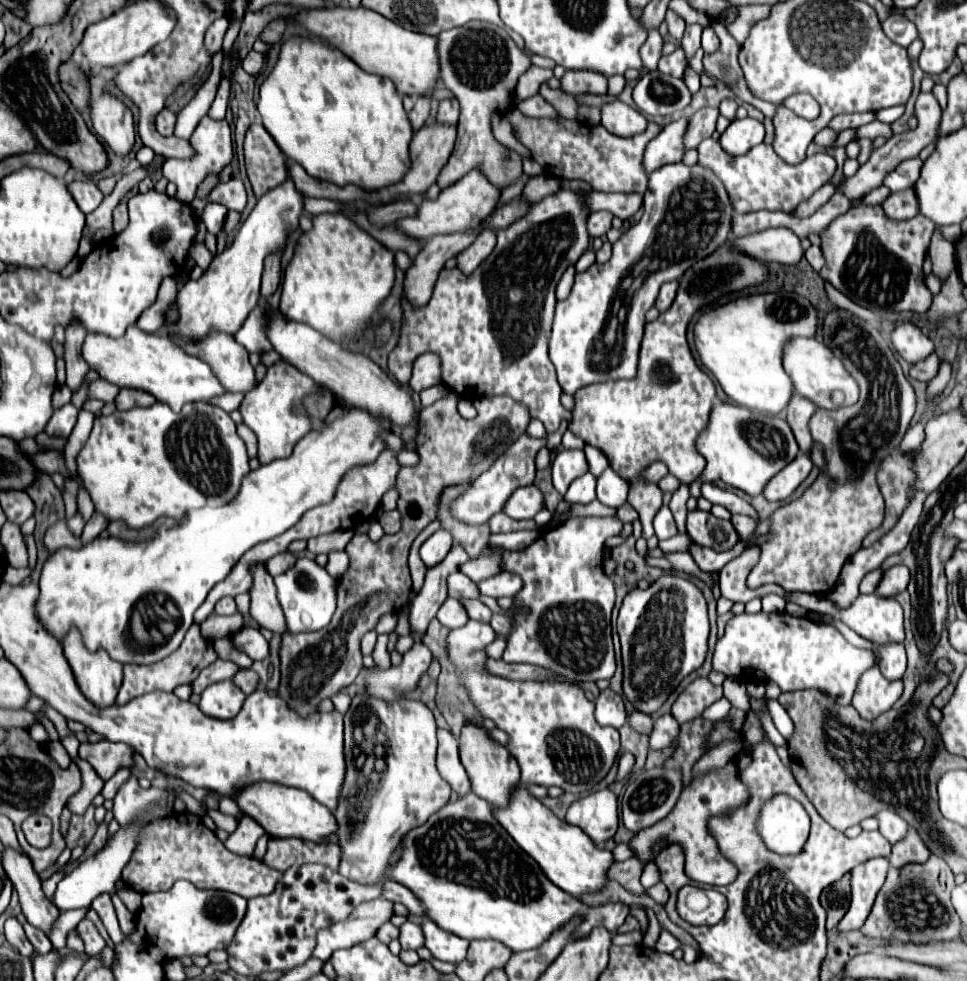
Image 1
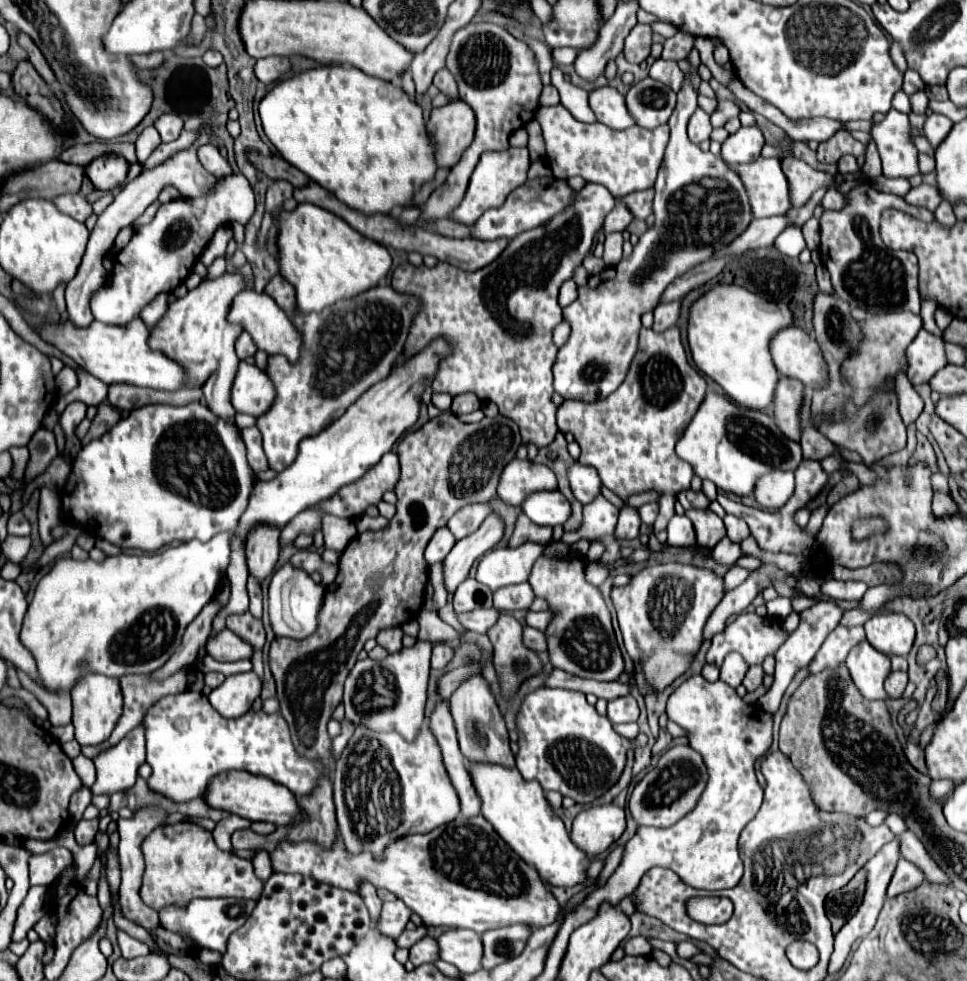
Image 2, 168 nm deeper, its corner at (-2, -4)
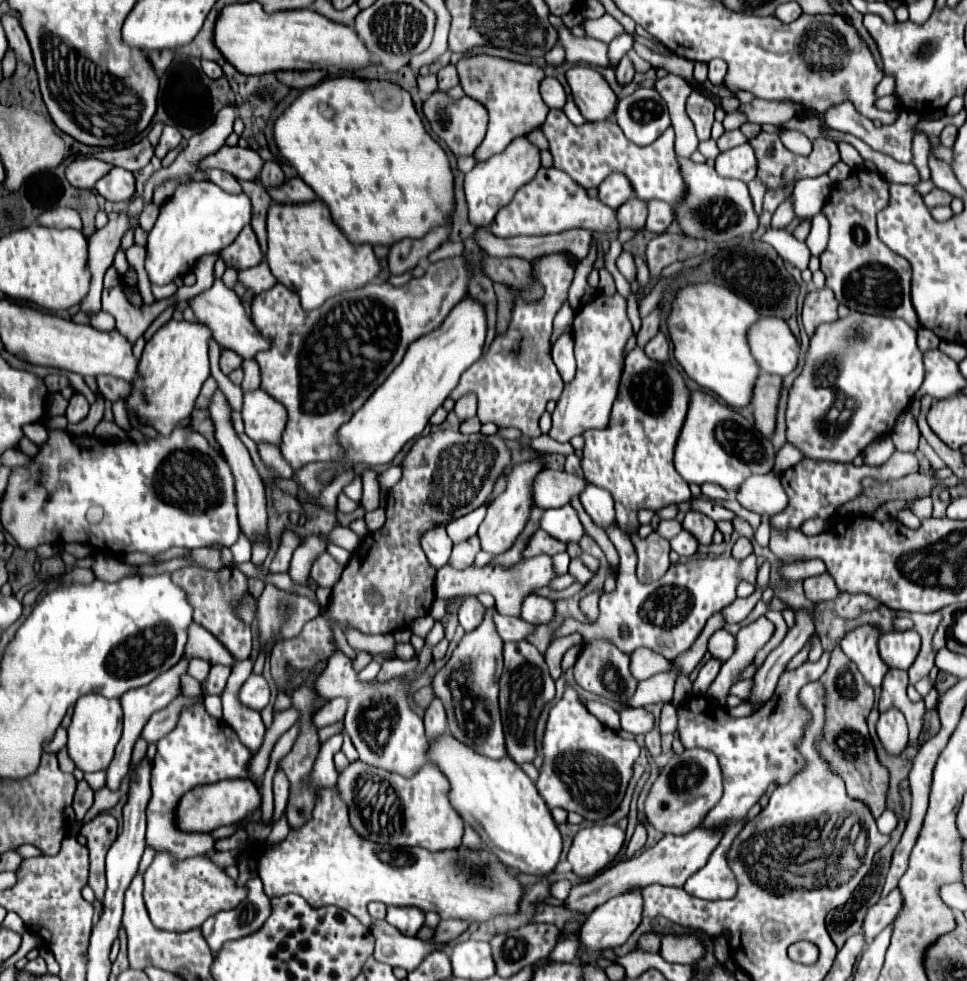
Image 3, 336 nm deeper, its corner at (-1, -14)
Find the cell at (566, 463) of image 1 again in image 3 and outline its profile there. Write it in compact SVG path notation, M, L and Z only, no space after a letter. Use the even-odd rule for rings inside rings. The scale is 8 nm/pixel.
M587 484L585 490L581 492L581 504L599 528L605 530L605 526L613 526L615 510L613 510L613 498L607 490Z

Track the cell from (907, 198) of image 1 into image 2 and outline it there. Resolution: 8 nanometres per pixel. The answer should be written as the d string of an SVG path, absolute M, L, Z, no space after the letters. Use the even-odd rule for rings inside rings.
M920 184L916 188L910 188L910 192L904 196L904 200L908 204L920 206L920 208L928 208L930 212L934 212L938 208L938 204L942 202L936 186L928 186L928 184Z

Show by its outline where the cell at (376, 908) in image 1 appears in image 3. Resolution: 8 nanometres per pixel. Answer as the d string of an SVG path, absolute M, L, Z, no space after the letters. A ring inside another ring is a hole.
M389 906L385 920L391 926L399 928L403 934L415 936L419 932L419 928L423 926L425 912L423 910L413 910L413 906L393 906L393 908Z

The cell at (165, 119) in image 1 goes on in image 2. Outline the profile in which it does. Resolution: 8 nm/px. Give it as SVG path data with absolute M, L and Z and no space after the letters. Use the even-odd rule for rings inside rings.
M166 114L166 116L160 116L156 122L154 122L156 130L160 132L162 136L162 142L172 142L180 136L182 128L184 128L184 122L178 114Z

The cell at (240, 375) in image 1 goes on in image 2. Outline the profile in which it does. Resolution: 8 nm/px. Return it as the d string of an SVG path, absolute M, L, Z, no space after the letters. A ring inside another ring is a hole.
M240 360L230 398L234 410L256 418L270 408L274 394L276 392L270 378L260 368L248 364L246 360Z

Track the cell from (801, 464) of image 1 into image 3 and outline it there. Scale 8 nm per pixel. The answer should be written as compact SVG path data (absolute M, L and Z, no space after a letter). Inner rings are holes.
M769 472L763 476L751 476L741 484L735 498L747 510L757 514L775 516L787 506L787 494L779 482L779 476Z

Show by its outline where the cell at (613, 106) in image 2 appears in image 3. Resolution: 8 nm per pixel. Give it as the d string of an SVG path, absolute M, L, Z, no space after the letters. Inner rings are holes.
M573 64L567 70L567 82L571 86L571 96L585 120L599 122L611 118L617 106L617 96L595 68Z

